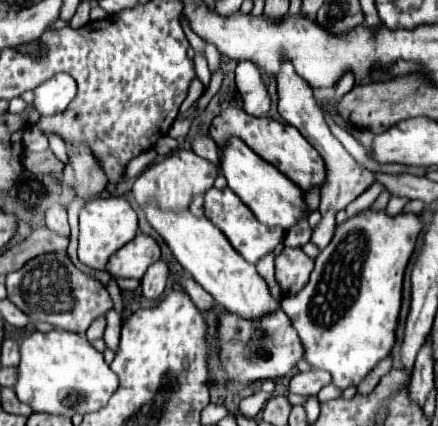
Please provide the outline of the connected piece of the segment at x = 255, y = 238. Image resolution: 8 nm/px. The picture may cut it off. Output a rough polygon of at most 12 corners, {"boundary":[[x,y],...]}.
{"boundary":[[208,189],[206,217],[250,263],[274,251],[280,227],[262,225],[226,189]]}

